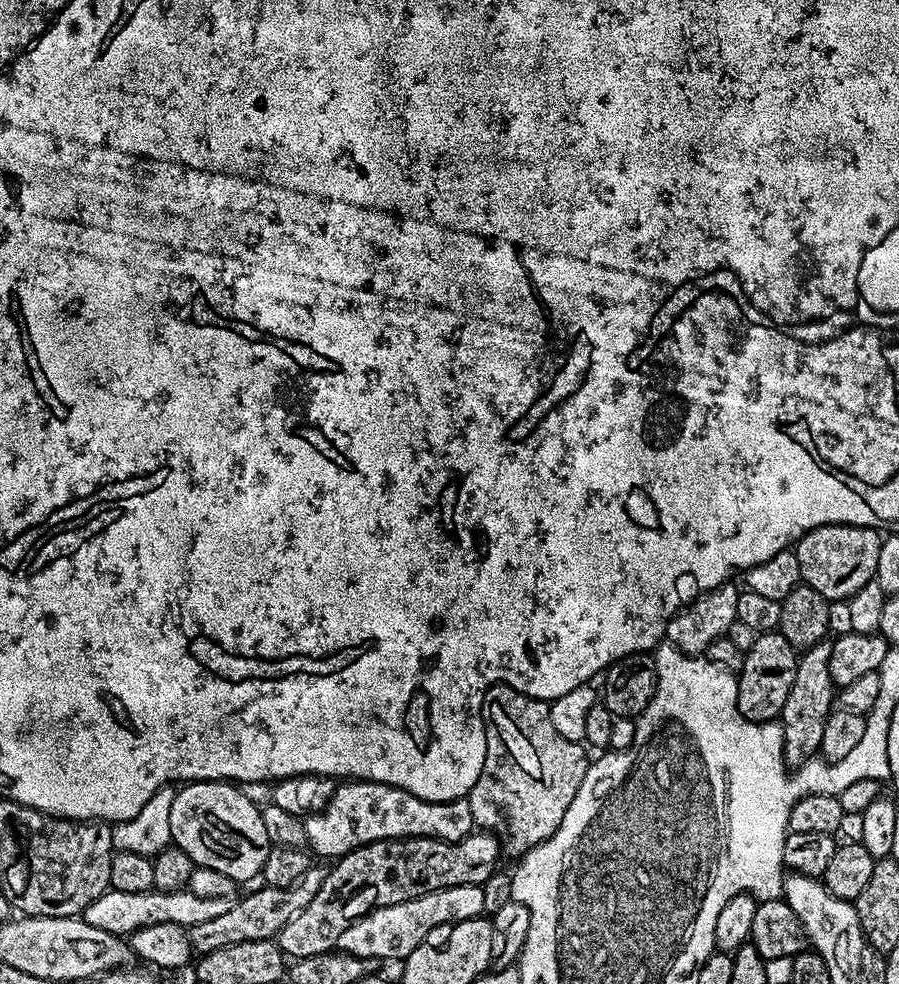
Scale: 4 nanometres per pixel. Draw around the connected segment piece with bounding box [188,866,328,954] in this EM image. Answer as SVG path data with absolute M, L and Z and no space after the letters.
M313 866L306 870L306 874L294 886L289 888L260 886L257 892L252 892L249 896L242 897L243 895L241 895L230 906L228 913L221 914L210 921L201 922L199 926L191 928L188 937L192 943L193 953L203 954L222 950L222 946L238 946L238 942L258 942L279 937L286 922L298 918L298 914L302 914L302 910L306 910L306 906L310 906L314 894L318 894L318 890L322 890L322 882L326 882L327 877L327 867Z

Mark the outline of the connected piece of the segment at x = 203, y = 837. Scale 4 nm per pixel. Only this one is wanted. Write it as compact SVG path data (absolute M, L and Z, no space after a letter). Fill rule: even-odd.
M188 782L175 793L170 809L171 843L176 844L201 868L218 870L243 882L261 875L268 851L274 847L266 838L260 808L240 793L232 782Z

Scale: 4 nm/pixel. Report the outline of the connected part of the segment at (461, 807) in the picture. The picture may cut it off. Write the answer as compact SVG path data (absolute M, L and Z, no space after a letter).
M349 779L337 783L336 793L334 798L330 798L328 807L322 812L311 813L304 820L307 847L317 857L331 858L344 856L370 842L405 840L411 836L429 836L457 844L462 838L471 836L473 831L468 799L430 802L392 784L376 784L373 780Z

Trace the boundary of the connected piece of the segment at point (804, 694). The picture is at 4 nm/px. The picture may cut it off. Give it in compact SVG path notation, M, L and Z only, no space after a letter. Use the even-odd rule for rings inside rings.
M825 642L807 649L799 657L800 665L798 674L794 674L794 686L790 686L790 698L786 698L786 706L778 717L784 729L784 762L789 769L799 768L819 753L828 716L834 711L834 685L830 674L831 654L831 643Z

